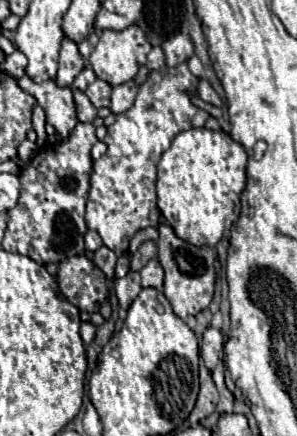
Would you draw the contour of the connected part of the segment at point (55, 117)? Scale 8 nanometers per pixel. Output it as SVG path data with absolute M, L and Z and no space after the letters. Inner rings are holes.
M28 75L20 77L18 83L44 109L46 123L50 123L62 135L62 139L66 139L74 129L74 125L78 123L72 91L68 87L58 87L54 81L34 83L32 79L28 79Z

